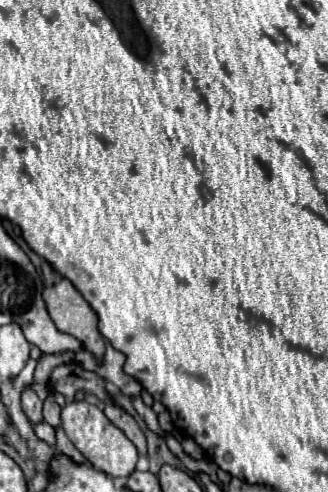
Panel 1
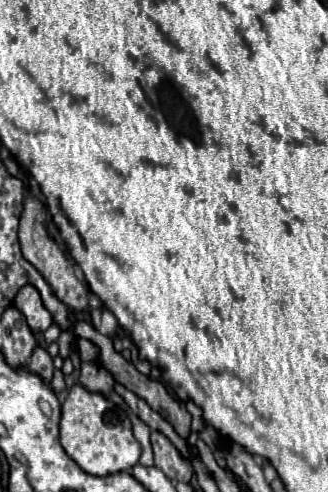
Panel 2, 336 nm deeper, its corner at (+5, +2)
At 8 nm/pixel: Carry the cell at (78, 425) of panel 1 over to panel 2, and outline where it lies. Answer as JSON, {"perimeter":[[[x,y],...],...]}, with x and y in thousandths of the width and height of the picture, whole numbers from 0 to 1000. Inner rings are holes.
{"perimeter":[[[253,783],[216,787],[186,827],[186,904],[198,921],[277,965],[345,965],[418,945],[430,904],[405,888],[399,856],[375,831],[308,799],[265,795]]]}

